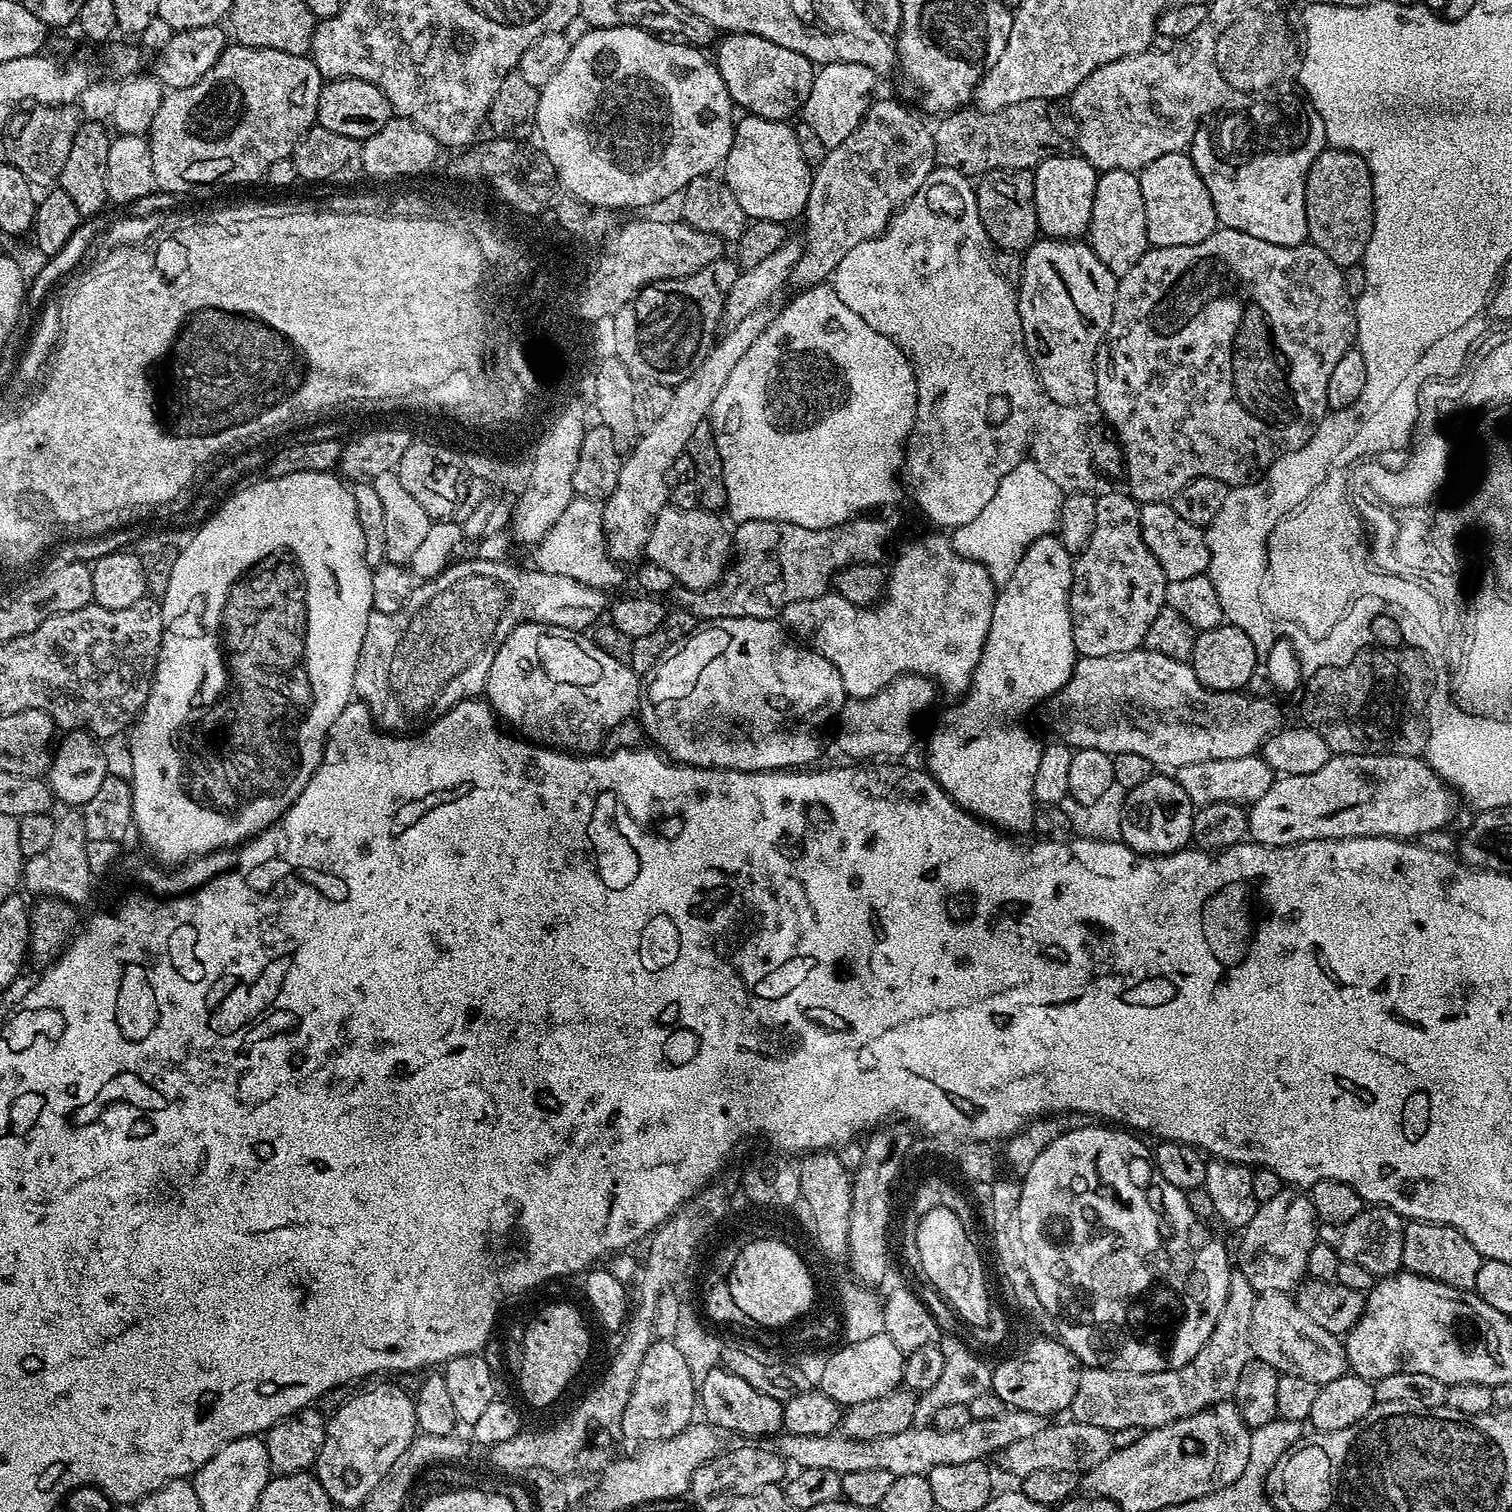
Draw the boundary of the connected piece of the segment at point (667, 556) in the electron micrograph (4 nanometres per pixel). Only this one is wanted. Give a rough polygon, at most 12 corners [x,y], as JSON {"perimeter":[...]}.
{"perimeter":[[666,507],[644,547],[680,588],[712,588],[730,563],[721,517]]}

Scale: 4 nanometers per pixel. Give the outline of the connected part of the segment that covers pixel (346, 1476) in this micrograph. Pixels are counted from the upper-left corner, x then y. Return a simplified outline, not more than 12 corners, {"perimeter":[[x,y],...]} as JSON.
{"perimeter":[[396,1384],[327,1417],[314,1475],[359,1509],[417,1435]]}

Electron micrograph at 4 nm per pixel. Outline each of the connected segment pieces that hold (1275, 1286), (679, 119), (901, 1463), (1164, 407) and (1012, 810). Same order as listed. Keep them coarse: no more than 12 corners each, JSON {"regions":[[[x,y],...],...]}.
{"regions":[[[1274,1194],[1239,1233],[1258,1294],[1291,1293],[1318,1242],[1311,1195]],[[588,28],[540,89],[573,198],[715,173],[734,105],[699,47]],[[1008,1408],[944,1430],[913,1426],[877,1440],[779,1437],[789,1465],[841,1474],[984,1460],[1048,1427]],[[1217,227],[1116,285],[1137,504],[1310,442],[1345,269]],[[1038,538],[999,585],[927,771],[971,816],[1033,827],[1024,725],[1078,659],[1073,553]]]}

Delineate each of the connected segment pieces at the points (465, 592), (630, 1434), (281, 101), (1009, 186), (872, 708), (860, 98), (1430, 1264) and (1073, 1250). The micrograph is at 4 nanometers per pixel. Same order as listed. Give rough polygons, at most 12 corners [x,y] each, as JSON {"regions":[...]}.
{"regions":[[[471,558],[373,611],[354,692],[389,734],[479,697],[520,624],[609,593]],[[654,1339],[619,1435],[651,1442],[693,1423],[698,1383],[671,1339]],[[232,42],[162,98],[159,191],[263,181],[316,124],[307,55]],[[1031,171],[986,172],[978,214],[1001,252],[1025,253],[1040,227]],[[905,673],[847,699],[836,724],[852,760],[903,757],[935,685]],[[858,62],[813,75],[802,120],[842,146],[874,103],[878,76]],[[1404,1224],[1402,1265],[1475,1289],[1480,1252],[1457,1228]],[[1120,1126],[1019,1181],[1034,1293],[1084,1368],[1186,1366],[1230,1248]]]}

